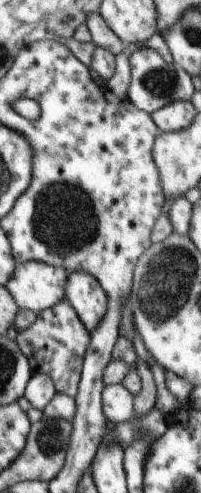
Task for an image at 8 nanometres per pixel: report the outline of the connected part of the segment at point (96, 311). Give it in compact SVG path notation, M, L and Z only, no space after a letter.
M85 271L70 272L66 300L76 308L89 331L100 326L108 311L107 294L99 281Z

